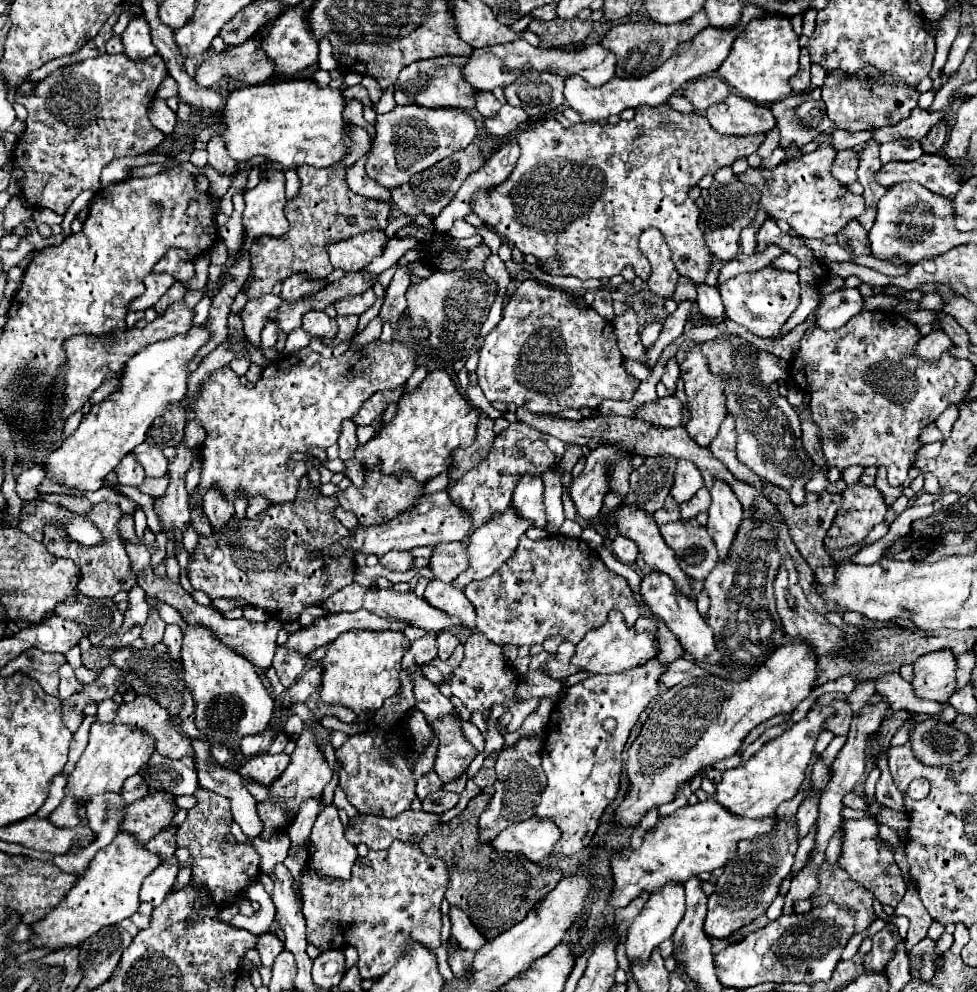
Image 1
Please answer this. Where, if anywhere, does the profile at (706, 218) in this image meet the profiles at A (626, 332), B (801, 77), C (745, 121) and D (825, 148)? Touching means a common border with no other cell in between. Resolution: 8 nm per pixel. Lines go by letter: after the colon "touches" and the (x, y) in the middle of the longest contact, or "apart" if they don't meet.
A: apart
B: apart
C: apart
D: touches (751, 185)

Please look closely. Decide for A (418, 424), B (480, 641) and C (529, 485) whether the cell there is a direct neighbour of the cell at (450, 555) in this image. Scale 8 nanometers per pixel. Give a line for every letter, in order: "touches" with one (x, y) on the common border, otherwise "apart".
A: apart
B: apart
C: apart

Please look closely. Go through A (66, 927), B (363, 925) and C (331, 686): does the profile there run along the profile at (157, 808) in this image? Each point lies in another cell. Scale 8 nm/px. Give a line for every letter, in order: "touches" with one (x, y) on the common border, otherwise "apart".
A: touches (133, 835)
B: apart
C: apart

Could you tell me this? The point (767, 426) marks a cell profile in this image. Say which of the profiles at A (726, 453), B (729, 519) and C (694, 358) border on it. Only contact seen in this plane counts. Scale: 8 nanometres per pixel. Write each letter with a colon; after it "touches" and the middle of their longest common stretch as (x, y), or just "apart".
A: touches (736, 451)
B: apart
C: touches (716, 374)

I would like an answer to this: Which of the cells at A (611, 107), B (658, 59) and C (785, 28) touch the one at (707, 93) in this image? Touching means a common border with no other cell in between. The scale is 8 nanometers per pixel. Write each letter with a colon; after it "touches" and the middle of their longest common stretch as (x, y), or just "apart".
A: touches (694, 79)
B: apart
C: touches (723, 81)

